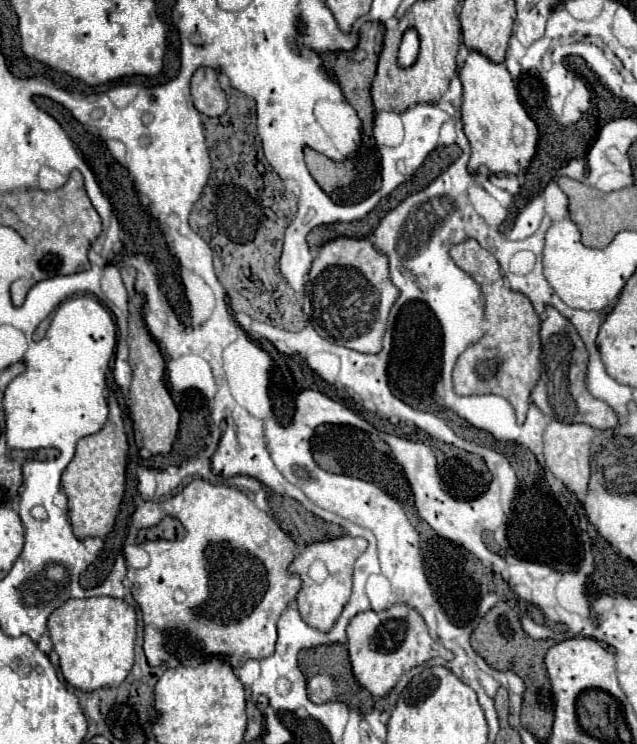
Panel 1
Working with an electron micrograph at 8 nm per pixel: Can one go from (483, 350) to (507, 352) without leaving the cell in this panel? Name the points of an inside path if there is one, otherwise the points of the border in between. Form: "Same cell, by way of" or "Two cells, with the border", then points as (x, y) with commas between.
Same cell, by way of (495, 354)

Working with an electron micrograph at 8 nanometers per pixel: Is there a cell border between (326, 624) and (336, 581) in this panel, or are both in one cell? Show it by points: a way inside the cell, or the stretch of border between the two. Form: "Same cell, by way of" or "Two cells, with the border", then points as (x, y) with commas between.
Same cell, by way of (330, 602)

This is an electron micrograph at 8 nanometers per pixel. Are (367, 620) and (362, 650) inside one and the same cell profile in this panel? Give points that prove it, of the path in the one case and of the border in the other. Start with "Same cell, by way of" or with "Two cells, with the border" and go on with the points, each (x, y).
Same cell, by way of (362, 636)

